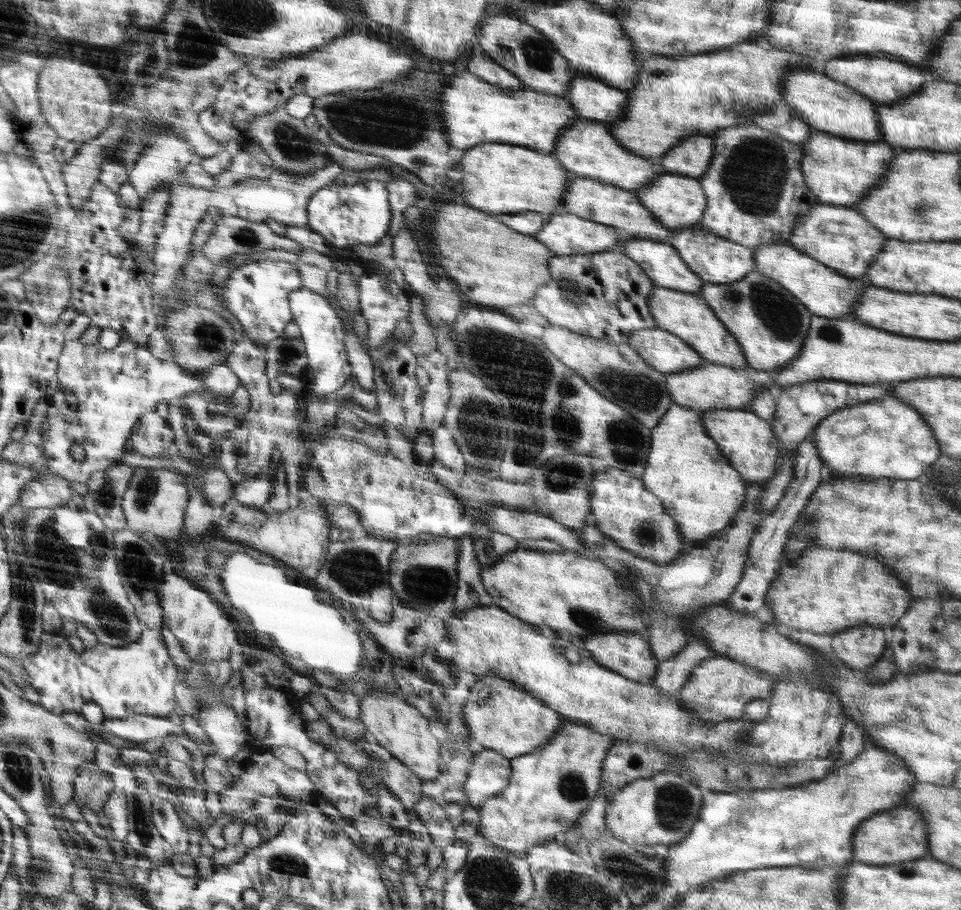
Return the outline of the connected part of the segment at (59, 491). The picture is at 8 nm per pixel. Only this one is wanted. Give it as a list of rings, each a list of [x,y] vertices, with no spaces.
[[[40,475],[25,486],[16,504],[29,510],[60,507],[66,505],[70,496],[72,496],[72,488],[66,479]]]

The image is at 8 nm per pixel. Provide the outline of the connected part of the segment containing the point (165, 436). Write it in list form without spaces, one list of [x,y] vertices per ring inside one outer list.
[[[150,412],[132,428],[132,442],[134,448],[144,456],[162,456],[168,452],[170,446],[175,446],[174,432],[170,424],[160,418],[156,412]]]

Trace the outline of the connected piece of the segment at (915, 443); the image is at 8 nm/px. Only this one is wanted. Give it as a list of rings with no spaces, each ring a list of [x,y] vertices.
[[[890,395],[834,411],[822,419],[818,427],[812,431],[825,473],[840,474],[845,478],[888,477],[902,480],[923,478],[930,467],[937,465],[942,456],[934,431],[928,427],[923,418],[924,415],[916,409]]]

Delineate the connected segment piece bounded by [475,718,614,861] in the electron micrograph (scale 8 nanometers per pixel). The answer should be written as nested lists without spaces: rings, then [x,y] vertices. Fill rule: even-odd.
[[[564,718],[563,726],[545,745],[536,747],[527,755],[511,759],[511,784],[498,796],[482,804],[478,810],[479,819],[475,822],[478,833],[482,833],[492,846],[506,850],[511,857],[526,861],[528,850],[536,848],[536,844],[561,839],[565,832],[572,832],[576,828],[577,820],[585,813],[600,788],[603,762],[613,743],[611,736],[595,731],[584,723]]]

